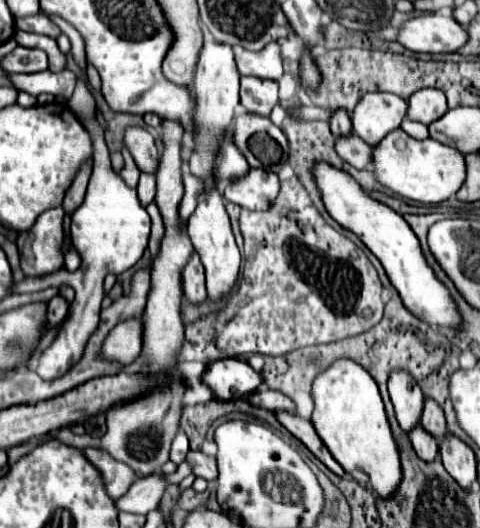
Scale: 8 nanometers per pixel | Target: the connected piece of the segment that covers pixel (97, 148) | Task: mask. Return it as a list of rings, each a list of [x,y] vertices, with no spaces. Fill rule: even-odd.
[[[51,17],[51,21],[55,21],[61,27],[61,31],[71,39],[71,45],[73,45],[71,55],[83,73],[77,79],[75,93],[67,101],[67,105],[73,109],[73,113],[83,121],[85,129],[91,133],[93,175],[89,179],[85,201],[71,215],[71,239],[73,239],[73,247],[77,249],[77,253],[81,257],[81,267],[75,273],[67,273],[67,277],[53,277],[55,281],[51,281],[51,275],[49,275],[49,281],[45,279],[45,287],[69,285],[75,289],[75,301],[73,301],[73,307],[69,309],[69,317],[65,317],[53,343],[39,357],[37,373],[39,373],[39,377],[45,377],[45,379],[61,377],[61,373],[65,373],[65,369],[69,369],[69,365],[73,365],[73,361],[77,361],[77,357],[81,357],[81,349],[85,349],[85,341],[89,339],[89,333],[93,333],[93,329],[97,329],[97,317],[101,311],[101,301],[105,297],[103,285],[101,285],[105,275],[107,273],[123,273],[123,271],[131,269],[141,259],[143,251],[147,249],[149,231],[151,231],[151,219],[149,219],[145,207],[141,205],[137,191],[133,187],[125,185],[123,179],[113,177],[111,163],[109,163],[109,149],[103,139],[103,127],[99,125],[97,117],[95,117],[95,99],[93,99],[93,95],[87,87],[87,79],[85,79],[87,59],[85,59],[85,47],[83,47],[81,35],[67,21],[61,21],[59,17]]]

